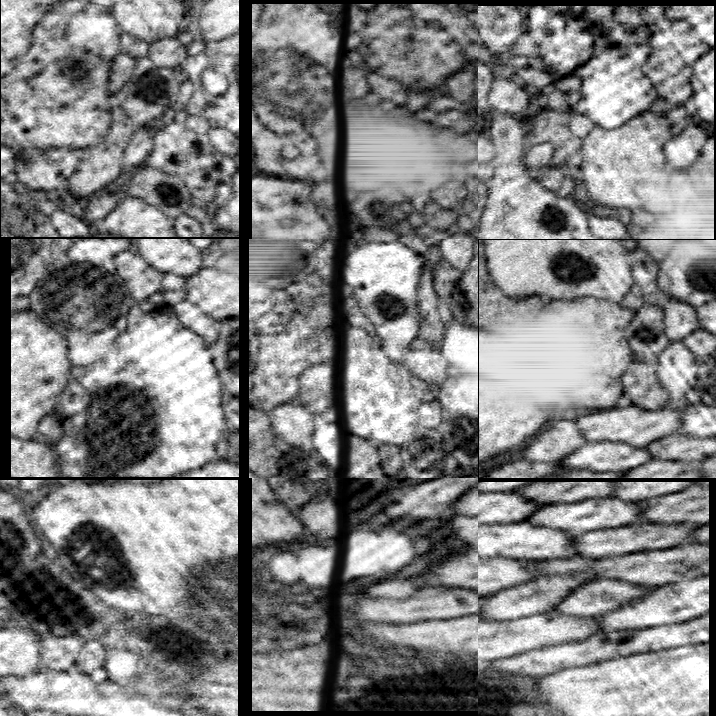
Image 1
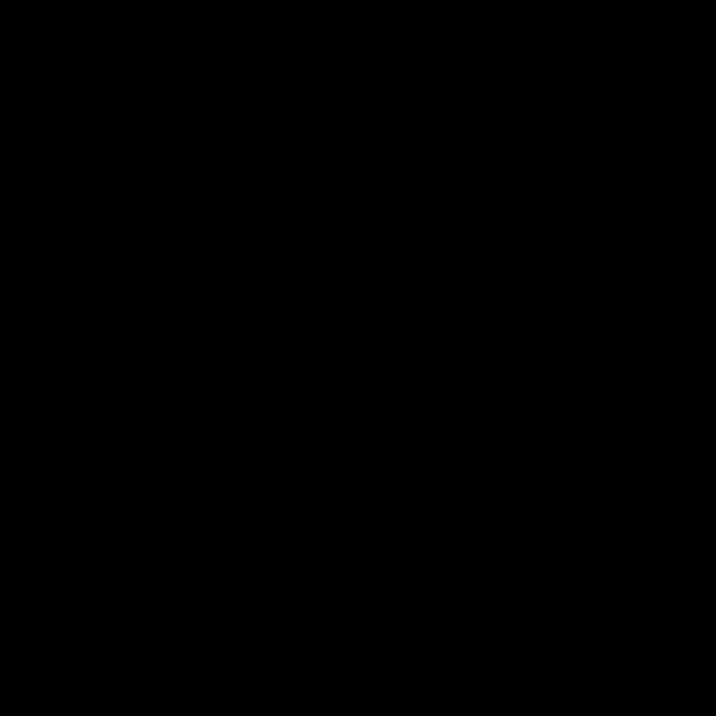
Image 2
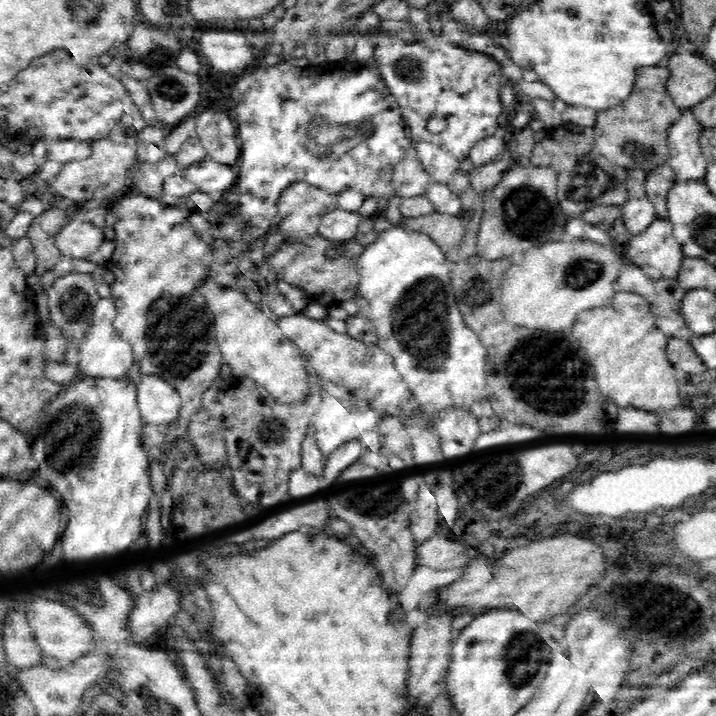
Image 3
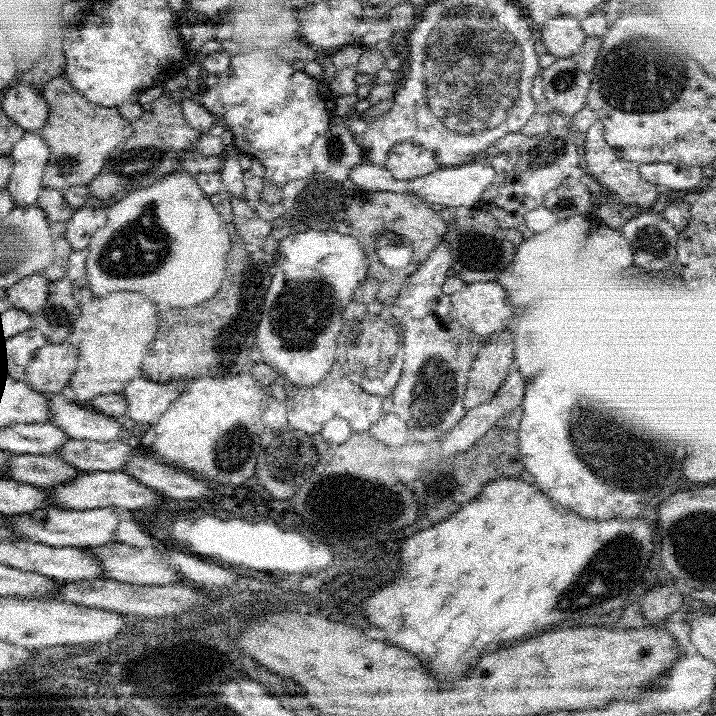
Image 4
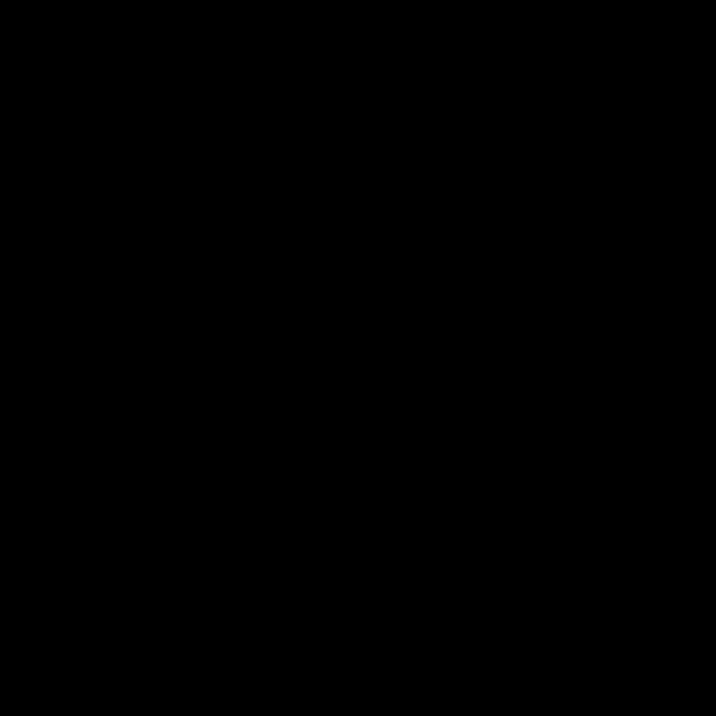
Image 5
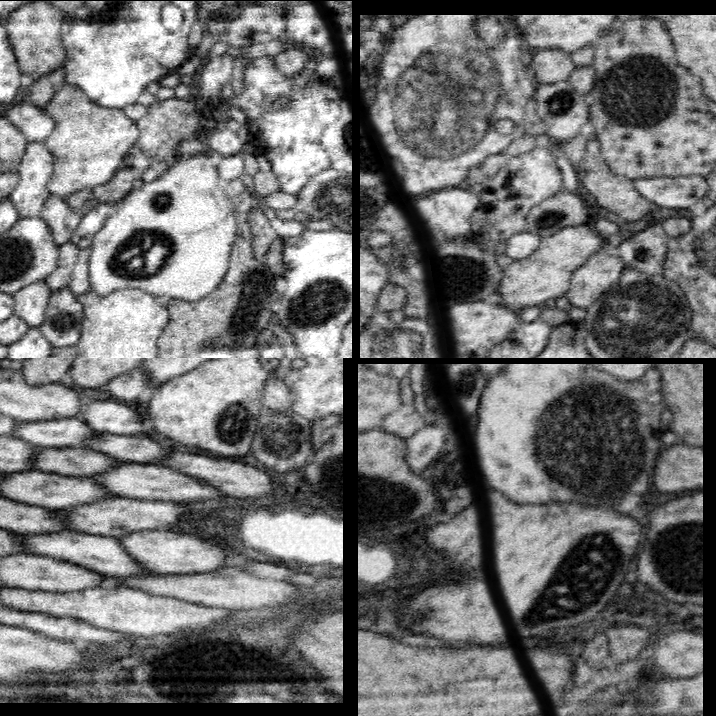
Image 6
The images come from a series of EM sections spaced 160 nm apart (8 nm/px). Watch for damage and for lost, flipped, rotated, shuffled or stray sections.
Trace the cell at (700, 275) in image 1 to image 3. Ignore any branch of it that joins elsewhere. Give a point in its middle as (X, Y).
(703, 228)

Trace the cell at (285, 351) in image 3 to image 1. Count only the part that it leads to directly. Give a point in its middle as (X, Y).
(146, 232)

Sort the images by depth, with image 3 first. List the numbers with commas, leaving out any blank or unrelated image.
3, 4, 6, 1

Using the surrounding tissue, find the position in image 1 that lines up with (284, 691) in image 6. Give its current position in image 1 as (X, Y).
(425, 701)

